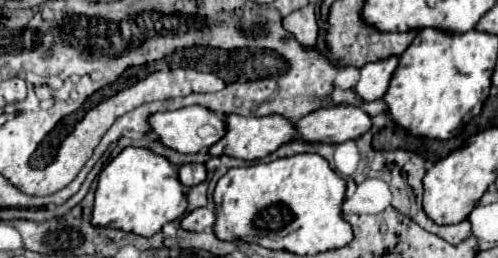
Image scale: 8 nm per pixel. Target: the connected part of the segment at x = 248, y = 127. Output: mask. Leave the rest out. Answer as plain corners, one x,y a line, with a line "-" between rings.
229,114
227,122
229,122
229,134
225,134
225,138
221,138
221,142
211,146
211,150
209,150
211,156
227,154
227,156
235,156
241,160
259,160
259,158
265,158
267,154
275,152
279,146
291,142
297,134
295,124
281,114
269,114
269,116

